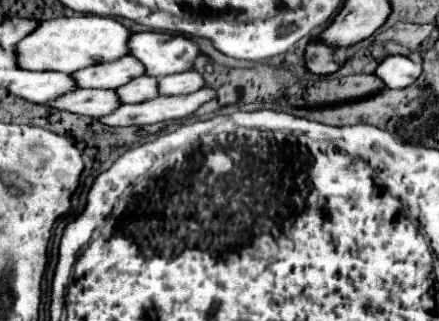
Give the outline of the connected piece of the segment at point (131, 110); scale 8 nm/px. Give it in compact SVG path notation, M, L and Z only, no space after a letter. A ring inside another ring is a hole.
M202 87L196 93L190 95L178 95L178 97L164 97L158 95L152 101L144 101L138 105L120 105L114 113L100 117L108 127L128 127L128 125L152 125L160 121L174 121L190 117L202 103L210 101L214 97L214 89Z

